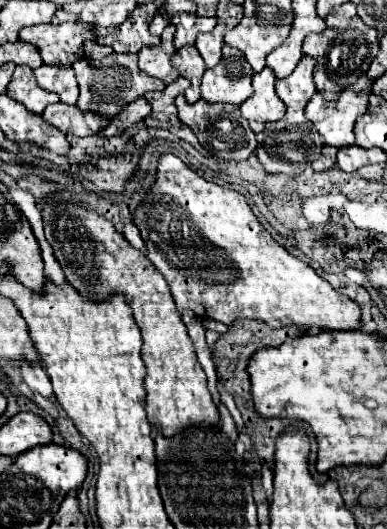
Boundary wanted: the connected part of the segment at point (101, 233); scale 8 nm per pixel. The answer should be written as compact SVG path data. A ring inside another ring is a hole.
M56 203L48 205L42 211L44 217L44 235L48 243L54 249L54 255L68 279L68 283L78 289L78 293L90 301L108 301L114 295L124 295L126 303L132 307L132 315L136 325L142 331L142 361L148 369L148 403L146 413L152 427L158 427L166 439L174 437L176 433L182 433L186 429L192 429L194 425L218 425L220 413L218 407L212 401L212 395L206 387L206 375L202 371L202 365L196 359L192 341L188 337L186 325L182 323L182 317L176 309L176 303L172 299L170 287L166 285L160 271L140 253L136 251L116 229L110 221L104 217L72 203Z

